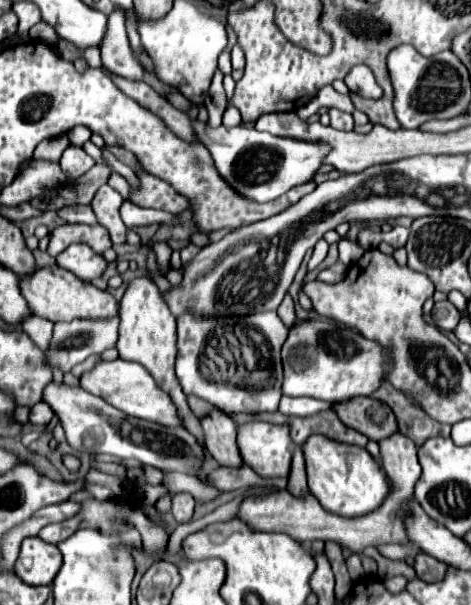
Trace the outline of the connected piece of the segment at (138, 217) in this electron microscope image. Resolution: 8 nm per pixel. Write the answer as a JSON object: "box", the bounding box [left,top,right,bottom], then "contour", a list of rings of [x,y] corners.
{"box":[120,200,176,228],"contour":[[[126,200],[122,204],[120,216],[128,228],[148,226],[148,224],[164,224],[164,222],[176,224],[176,214],[166,214],[166,212],[158,212],[158,210],[144,210],[144,208],[132,204],[130,200]]]}

